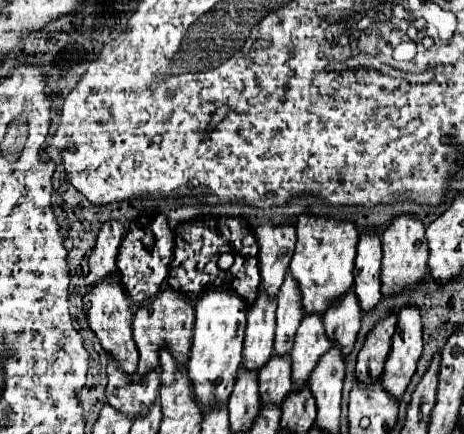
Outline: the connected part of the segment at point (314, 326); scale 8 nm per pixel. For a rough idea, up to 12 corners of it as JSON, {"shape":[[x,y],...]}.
{"shape":[[306,314],[294,338],[292,380],[308,382],[330,348],[322,314]]}

